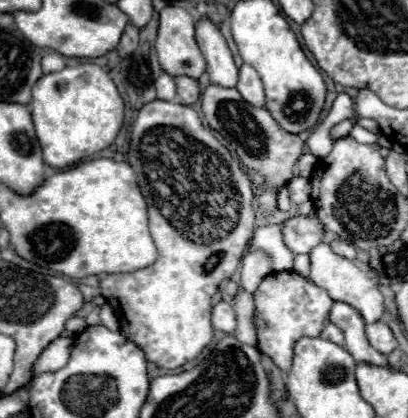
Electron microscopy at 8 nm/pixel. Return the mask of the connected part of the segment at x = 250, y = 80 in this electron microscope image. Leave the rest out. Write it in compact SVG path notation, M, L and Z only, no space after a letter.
M241 65L239 69L239 81L235 85L235 89L241 93L241 97L247 103L253 103L257 107L265 105L265 91L263 91L263 83L257 75L257 71L249 65Z

